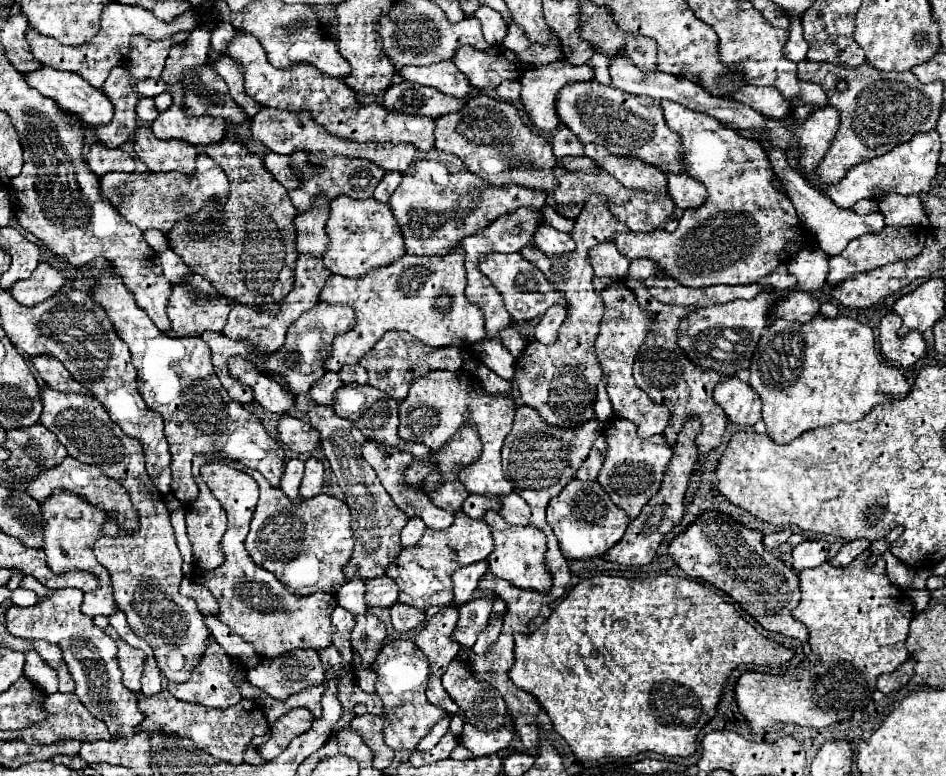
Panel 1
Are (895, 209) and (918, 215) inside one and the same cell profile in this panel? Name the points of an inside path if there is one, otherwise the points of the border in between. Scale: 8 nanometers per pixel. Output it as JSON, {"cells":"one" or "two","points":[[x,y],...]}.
{"cells":"one","points":[[906,210]]}

